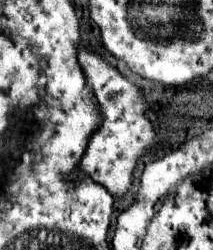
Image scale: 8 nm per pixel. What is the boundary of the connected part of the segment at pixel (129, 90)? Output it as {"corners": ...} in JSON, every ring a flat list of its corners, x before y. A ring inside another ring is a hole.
{"corners":[[82,46,78,50,78,62,84,70,86,84,92,88,94,98,98,100,102,122,92,132,86,152,84,152,82,160,78,162,78,172,72,172,70,180,76,184,76,182,80,182,82,176,88,176,94,182,102,184,112,196,126,196,132,186,134,170,136,170,140,158,150,154,154,144,160,142,158,132,154,130,152,122,146,118,146,112,152,110,152,106,150,106,144,90,140,90,136,84,128,82,128,78,124,78,114,66,110,66,98,52]]}

